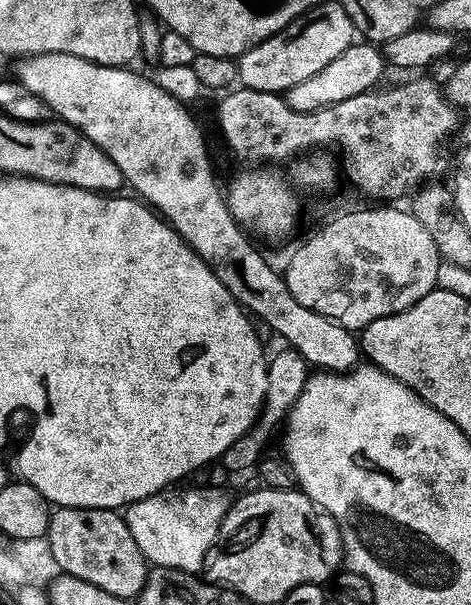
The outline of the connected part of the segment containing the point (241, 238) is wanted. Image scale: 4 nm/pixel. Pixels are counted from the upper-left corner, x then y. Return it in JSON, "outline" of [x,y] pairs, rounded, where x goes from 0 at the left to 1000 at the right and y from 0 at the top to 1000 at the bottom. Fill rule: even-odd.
{"outline":[[[81,88],[72,94],[49,94],[36,102],[34,132],[68,157],[93,164],[102,170],[108,188],[121,198],[161,210],[212,250],[229,256],[255,276],[259,298],[270,307],[287,312],[282,317],[312,340],[325,342],[369,380],[382,387],[397,405],[412,413],[416,423],[448,445],[486,478],[497,496],[537,521],[550,532],[558,531],[573,544],[584,544],[601,557],[609,572],[622,574],[650,595],[652,605],[675,613],[732,617],[749,610],[764,597],[764,570],[754,552],[718,537],[703,526],[675,519],[639,506],[622,493],[620,483],[607,473],[605,456],[594,455],[539,413],[541,400],[518,383],[512,372],[497,367],[488,344],[480,339],[473,307],[463,307],[454,294],[454,279],[446,274],[446,253],[437,248],[437,226],[425,208],[412,202],[412,193],[359,154],[342,147],[327,134],[282,121],[282,112],[255,107],[214,107],[187,98],[170,98],[161,91],[134,88]]]}

